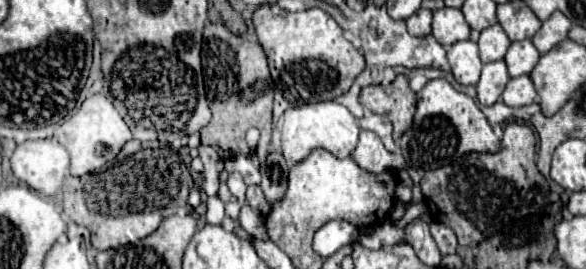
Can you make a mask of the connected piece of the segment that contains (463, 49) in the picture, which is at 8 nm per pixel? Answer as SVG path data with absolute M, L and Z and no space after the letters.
M457 41L447 49L447 59L451 65L451 73L461 85L475 85L481 73L481 59L477 51L477 43L473 41Z

